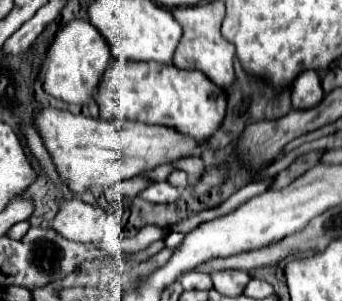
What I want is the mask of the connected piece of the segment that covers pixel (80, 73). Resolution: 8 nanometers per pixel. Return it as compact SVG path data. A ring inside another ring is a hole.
M81 19L71 21L57 33L47 51L43 69L43 87L49 95L65 103L75 103L81 107L89 105L95 93L99 91L105 69L111 67L111 61L113 61L111 47L107 47L107 41L101 37L101 33L89 21Z

